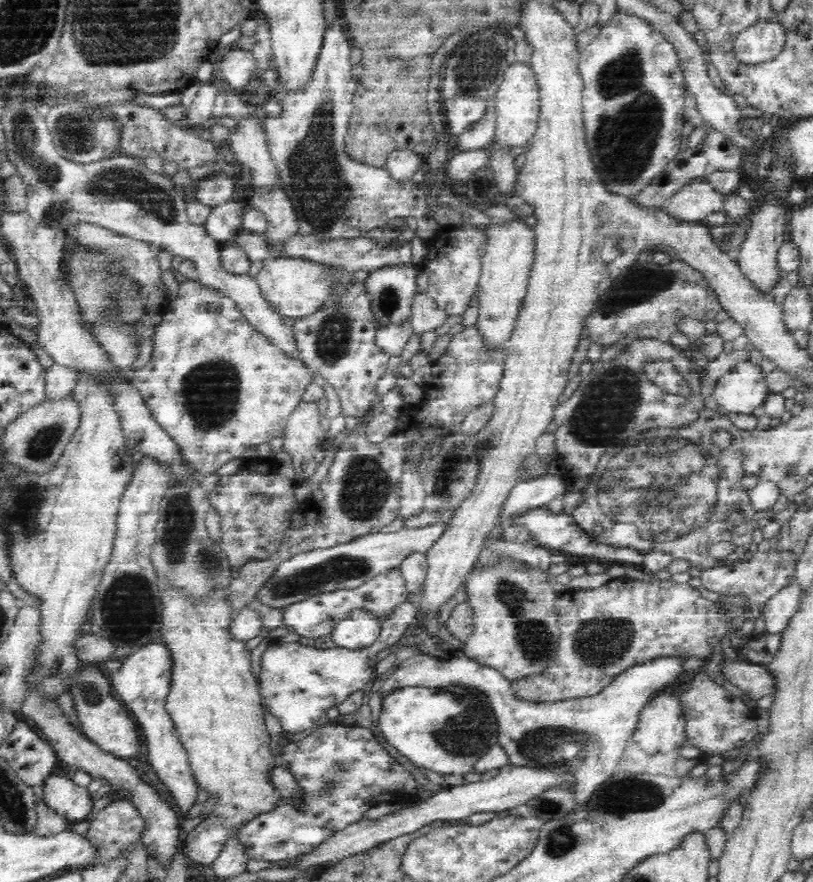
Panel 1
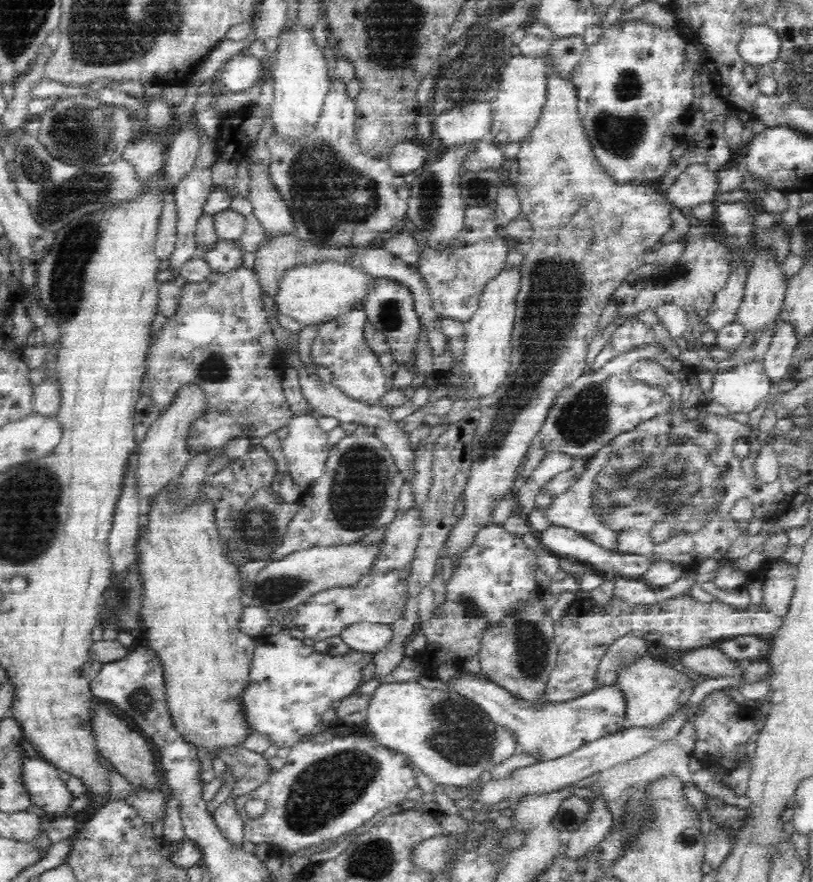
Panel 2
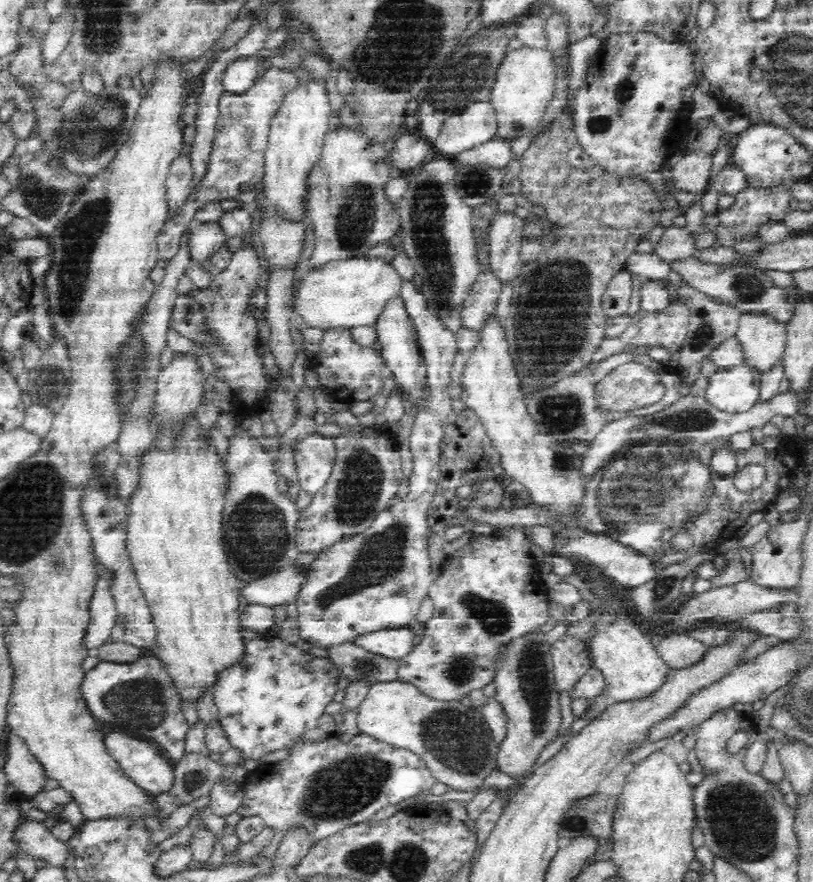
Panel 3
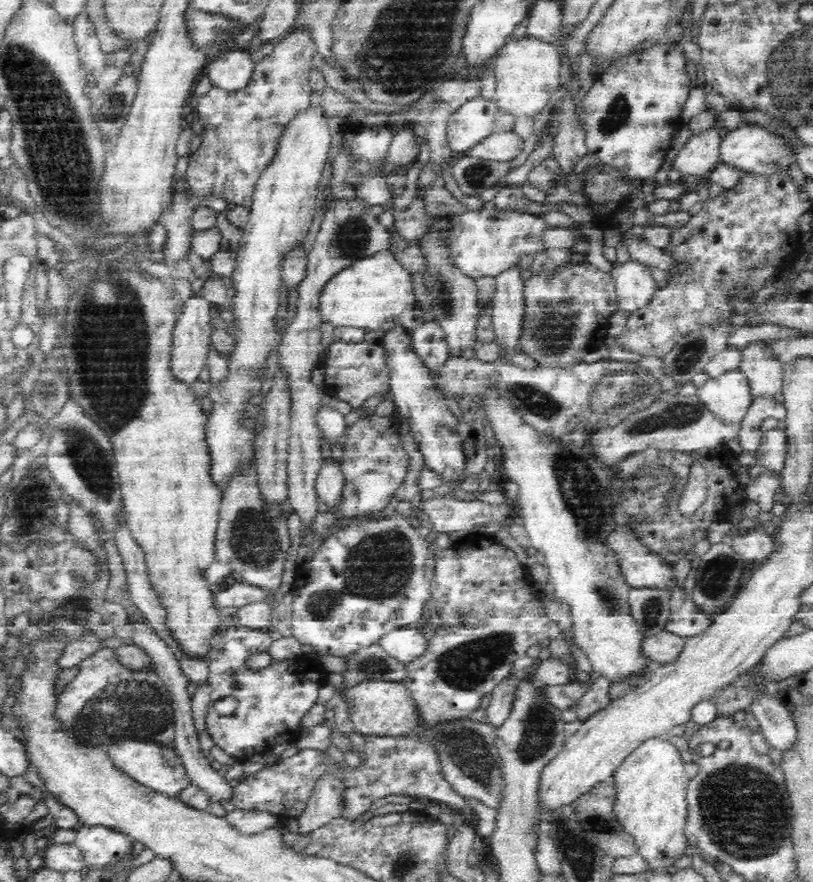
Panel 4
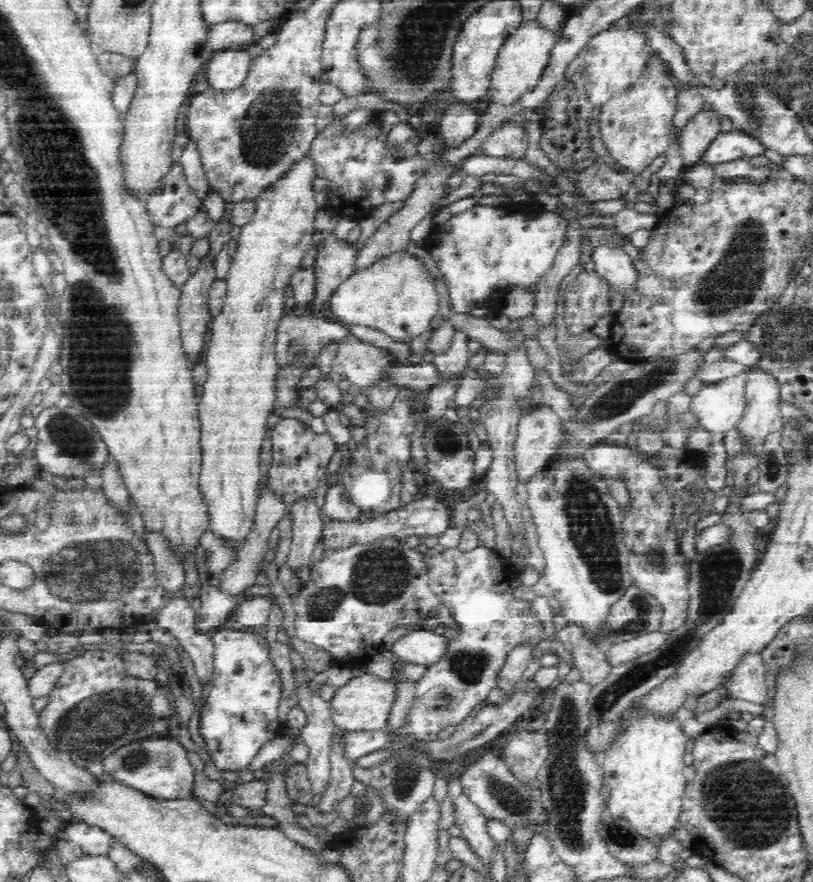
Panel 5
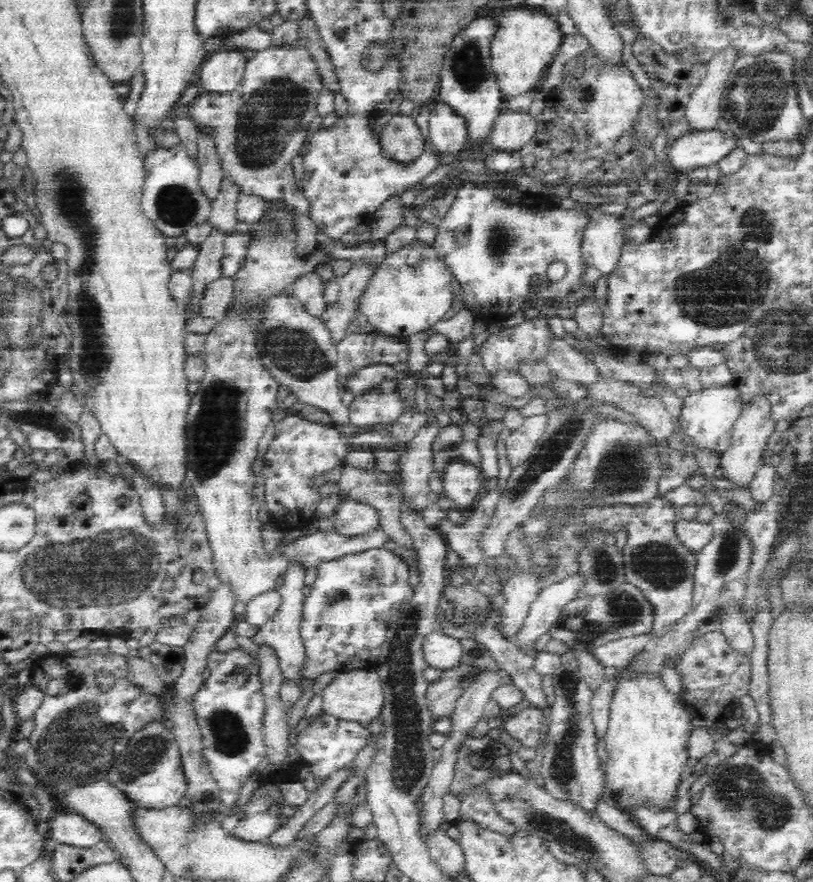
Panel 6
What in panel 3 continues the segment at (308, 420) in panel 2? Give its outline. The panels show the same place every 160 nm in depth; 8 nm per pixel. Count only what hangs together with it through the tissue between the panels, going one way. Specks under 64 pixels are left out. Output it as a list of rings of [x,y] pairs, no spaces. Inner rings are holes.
[[[312,433],[301,440],[297,472],[304,491],[312,496],[326,490],[332,480],[336,448],[332,438]]]

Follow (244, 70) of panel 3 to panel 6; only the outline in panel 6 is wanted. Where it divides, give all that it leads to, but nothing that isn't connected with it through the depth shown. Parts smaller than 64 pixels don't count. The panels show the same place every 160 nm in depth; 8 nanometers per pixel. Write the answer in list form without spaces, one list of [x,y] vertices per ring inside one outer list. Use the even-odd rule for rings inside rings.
[[[219,50],[201,62],[197,68],[201,92],[228,92],[242,80],[246,58],[242,52]]]

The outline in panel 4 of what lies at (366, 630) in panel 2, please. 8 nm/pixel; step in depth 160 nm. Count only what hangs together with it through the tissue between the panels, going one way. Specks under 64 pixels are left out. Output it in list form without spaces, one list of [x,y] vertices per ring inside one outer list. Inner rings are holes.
[[[399,628],[385,634],[379,640],[387,654],[407,665],[426,654],[429,650],[429,642],[420,628]]]

